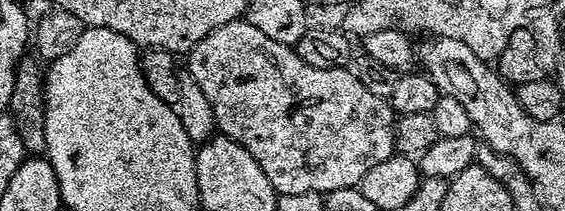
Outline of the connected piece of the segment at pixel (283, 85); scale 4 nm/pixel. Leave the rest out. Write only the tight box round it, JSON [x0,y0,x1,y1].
[187,20,397,195]

